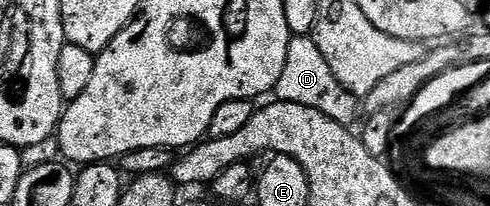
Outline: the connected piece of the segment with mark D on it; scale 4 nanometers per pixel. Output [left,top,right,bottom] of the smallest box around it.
[274,35,359,128]

